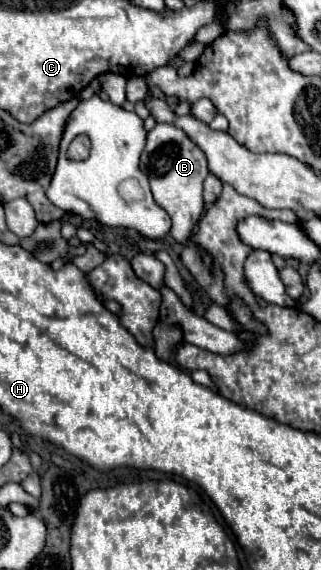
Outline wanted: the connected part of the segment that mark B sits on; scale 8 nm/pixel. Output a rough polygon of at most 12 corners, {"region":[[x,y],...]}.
{"region":[[157,123],[139,167],[173,221],[195,245],[203,213],[205,153],[183,129]]}

